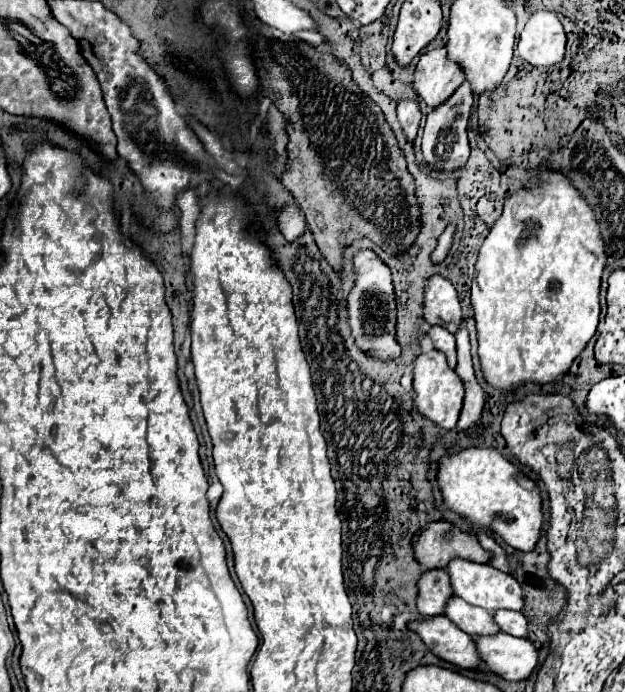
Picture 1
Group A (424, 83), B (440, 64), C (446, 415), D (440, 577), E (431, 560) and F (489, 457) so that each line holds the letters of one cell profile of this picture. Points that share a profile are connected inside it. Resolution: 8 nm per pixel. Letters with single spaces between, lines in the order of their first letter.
A B
C
D
E
F

